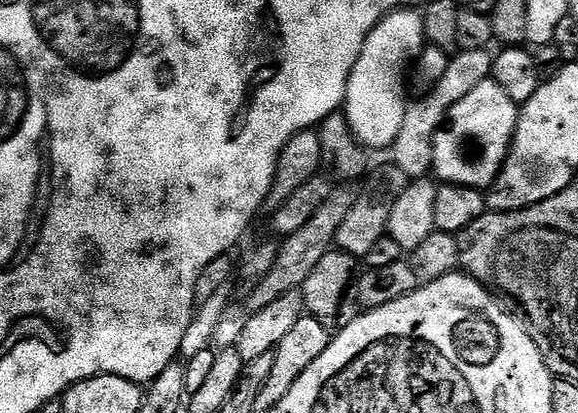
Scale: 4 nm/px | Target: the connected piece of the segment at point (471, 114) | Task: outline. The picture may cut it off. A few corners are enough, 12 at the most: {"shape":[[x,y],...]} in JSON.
{"shape":[[493,80],[448,112],[440,183],[490,188],[520,107]]}

